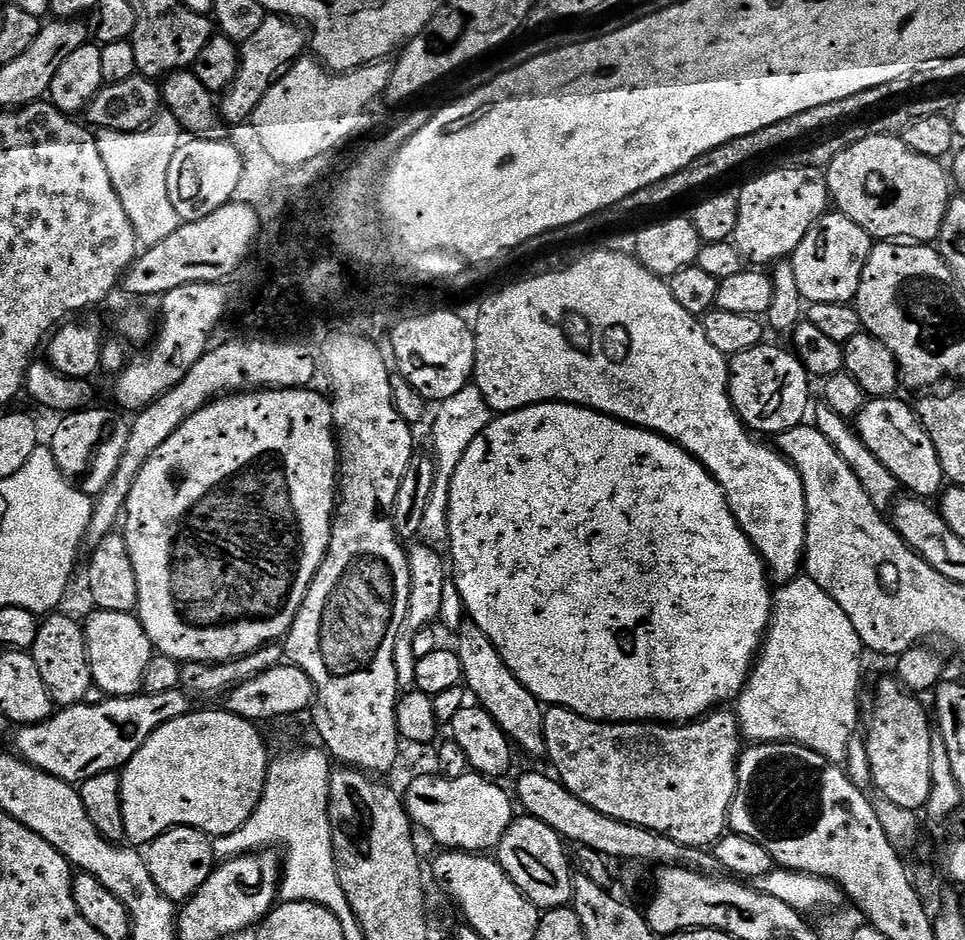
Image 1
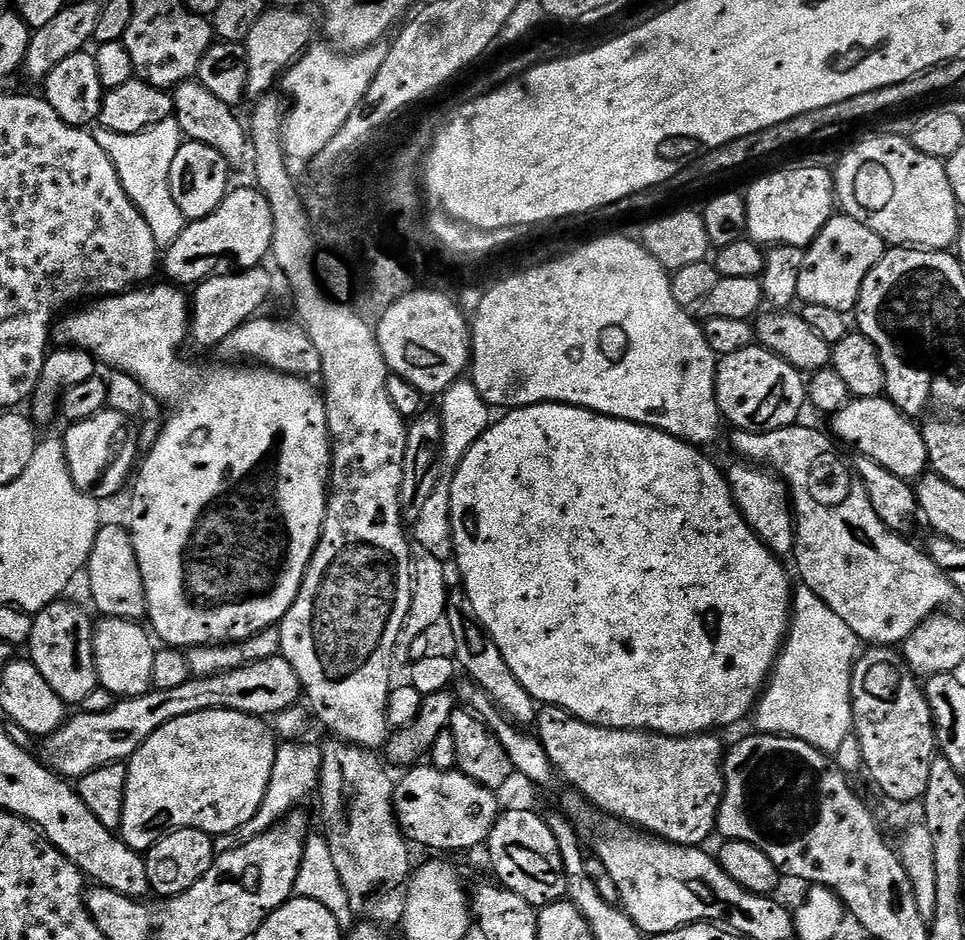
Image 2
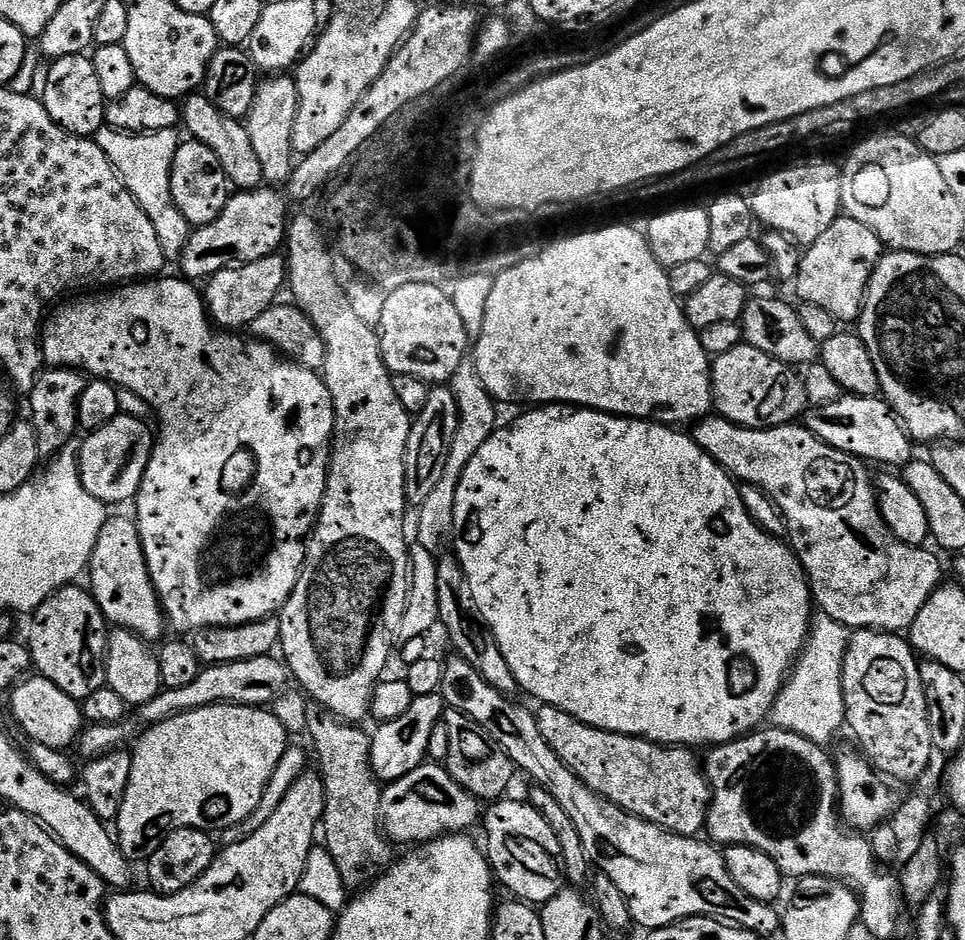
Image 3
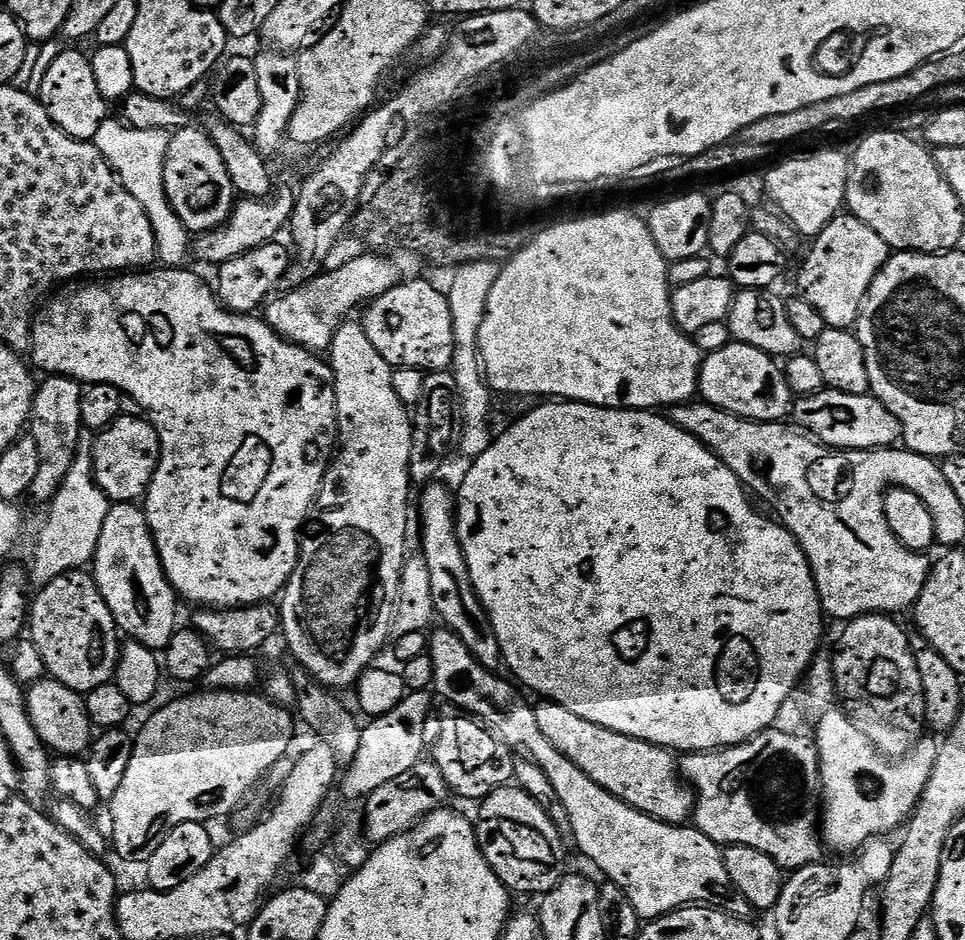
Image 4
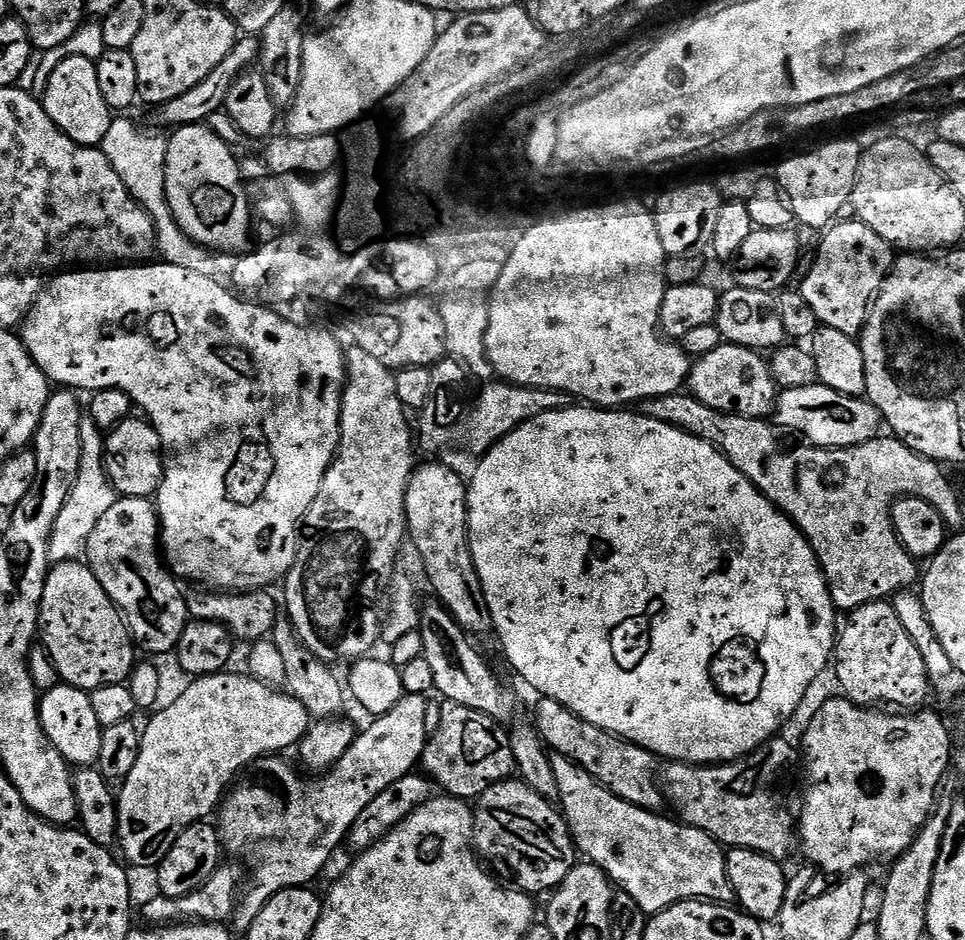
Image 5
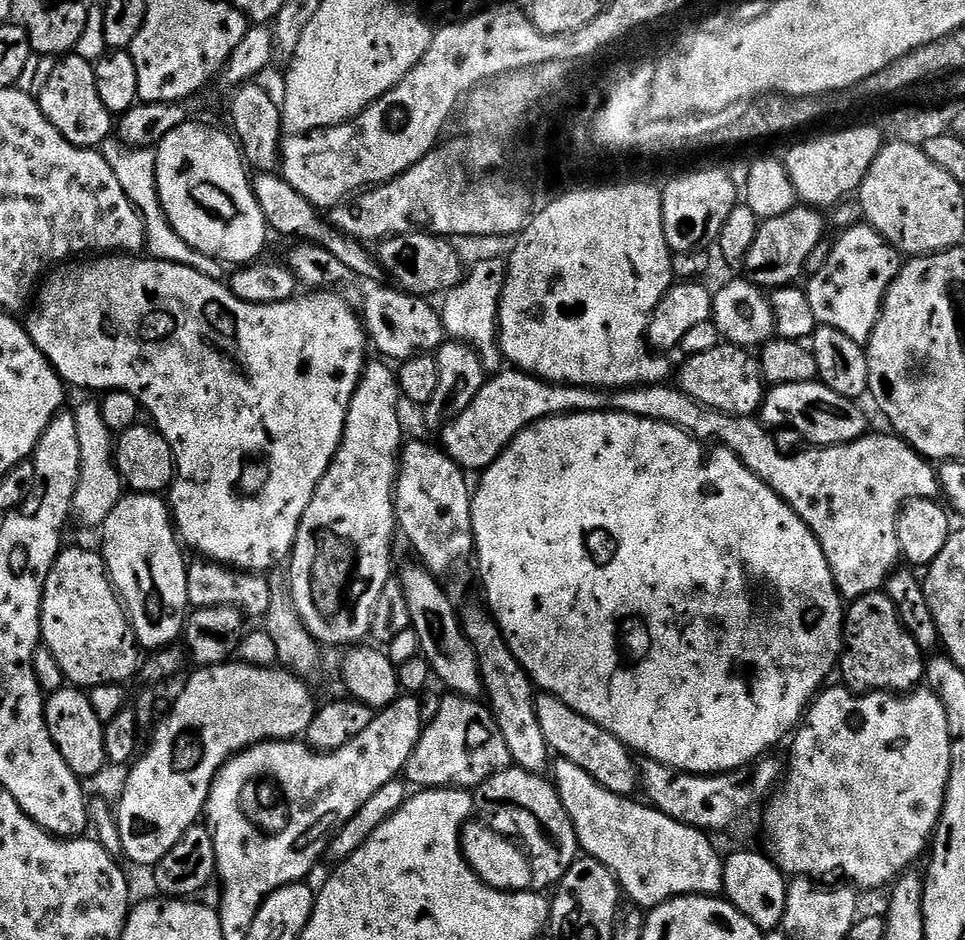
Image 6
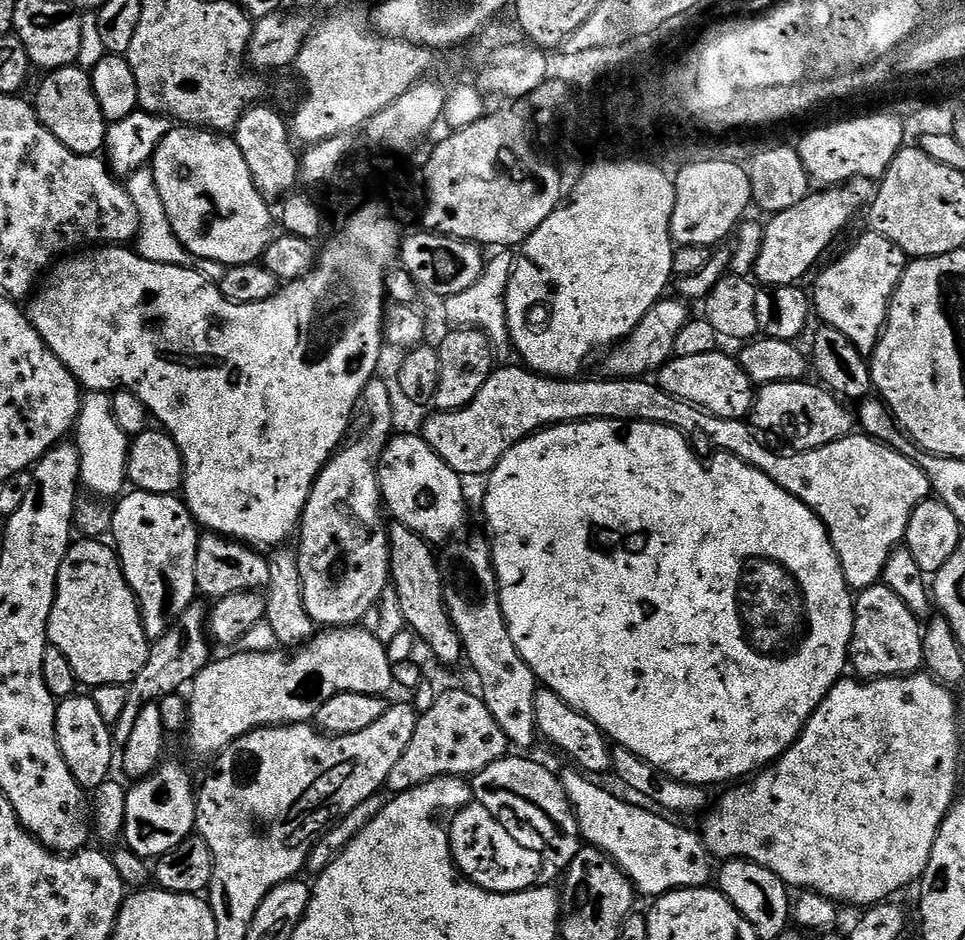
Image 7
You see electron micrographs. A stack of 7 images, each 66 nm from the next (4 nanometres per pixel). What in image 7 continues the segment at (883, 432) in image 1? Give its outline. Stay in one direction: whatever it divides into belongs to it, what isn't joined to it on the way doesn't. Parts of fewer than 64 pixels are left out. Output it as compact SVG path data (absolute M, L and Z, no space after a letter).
M782 382L765 384L756 393L752 404L750 423L757 433L777 432L785 436L796 450L821 448L830 442L853 435L854 412L841 397L831 393L819 383Z

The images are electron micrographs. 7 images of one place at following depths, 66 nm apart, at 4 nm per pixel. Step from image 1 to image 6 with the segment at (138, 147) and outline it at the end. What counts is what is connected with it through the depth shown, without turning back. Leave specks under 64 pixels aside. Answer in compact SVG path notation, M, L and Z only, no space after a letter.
M109 138L102 145L102 155L114 170L114 174L118 174L118 182L122 185L122 190L126 190L126 198L130 198L130 202L136 205L140 217L144 219L147 255L153 260L165 260L171 264L190 266L194 270L206 274L206 278L223 281L226 276L224 261L215 260L198 250L194 250L194 246L182 242L182 238L178 238L174 226L170 226L156 185L155 151L152 148L129 148L127 144L119 139Z

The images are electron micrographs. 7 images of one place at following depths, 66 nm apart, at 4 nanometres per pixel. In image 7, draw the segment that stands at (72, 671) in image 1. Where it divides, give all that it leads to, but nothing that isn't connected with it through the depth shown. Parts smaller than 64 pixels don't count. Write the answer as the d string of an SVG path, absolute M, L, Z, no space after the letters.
M80 538L69 547L66 558L58 570L58 578L56 579L56 597L54 598L52 613L48 619L49 645L58 650L62 650L62 654L66 654L66 658L74 670L77 681L79 681L81 685L88 684L87 687L89 689L97 688L98 686L106 686L107 684L123 684L125 686L131 684L132 679L138 674L138 670L142 670L142 666L146 666L146 658L148 657L148 649L150 647L148 635L140 621L140 607L136 601L136 595L130 590L130 586L126 582L124 571L120 565L120 557L116 555L116 549L111 543L104 543L108 542L105 542L100 538Z

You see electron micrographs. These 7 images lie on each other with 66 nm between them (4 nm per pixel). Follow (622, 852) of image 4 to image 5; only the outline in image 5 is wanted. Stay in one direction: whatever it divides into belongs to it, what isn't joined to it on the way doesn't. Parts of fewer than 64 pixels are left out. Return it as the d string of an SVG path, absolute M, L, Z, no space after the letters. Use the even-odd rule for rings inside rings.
M439 602L423 605L420 608L420 627L422 646L426 662L430 662L434 673L434 689L444 700L458 702L458 706L470 706L490 718L501 722L507 721L508 708L504 705L504 688L498 677L492 673L484 656L475 648L473 637L458 626L444 605ZM553 755L552 765L554 778L558 782L558 804L564 819L568 821L568 829L572 831L577 849L583 855L585 852L588 855L585 857L599 866L619 891L630 894L630 898L634 898L644 912L655 914L683 900L711 900L729 906L736 904L736 895L728 881L725 849L713 836L679 819L667 820L664 814L647 812L645 808L618 798L570 758Z

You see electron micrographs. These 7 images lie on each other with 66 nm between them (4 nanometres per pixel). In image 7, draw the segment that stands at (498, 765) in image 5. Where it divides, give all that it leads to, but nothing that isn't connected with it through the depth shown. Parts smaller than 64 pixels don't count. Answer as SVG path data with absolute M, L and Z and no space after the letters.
M460 688L441 691L434 706L417 715L414 738L410 738L410 746L406 746L402 758L394 762L386 788L389 793L395 794L422 786L439 776L471 778L490 766L490 762L500 760L509 752L510 745L506 734L502 734L502 726L498 726L494 714L490 714L479 694L475 691L463 692Z

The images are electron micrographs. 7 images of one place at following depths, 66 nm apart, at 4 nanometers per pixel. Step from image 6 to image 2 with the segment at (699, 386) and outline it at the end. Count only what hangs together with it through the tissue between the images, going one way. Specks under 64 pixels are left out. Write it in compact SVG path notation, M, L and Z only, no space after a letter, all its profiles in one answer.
M753 346L738 350L738 354L719 357L716 366L716 397L721 417L741 432L773 432L779 428L791 428L797 423L800 411L806 408L806 380L789 360L783 360L769 348Z

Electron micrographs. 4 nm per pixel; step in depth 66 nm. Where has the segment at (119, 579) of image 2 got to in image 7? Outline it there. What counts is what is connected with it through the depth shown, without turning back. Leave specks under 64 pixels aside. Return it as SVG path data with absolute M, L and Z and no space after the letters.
M132 490L121 495L118 503L120 505L112 508L110 536L114 541L116 555L120 557L120 565L126 582L136 595L142 626L146 630L149 641L155 642L158 638L162 638L162 634L166 634L169 626L197 599L194 566L198 558L198 546L202 532L192 516L192 511L179 495L163 496Z

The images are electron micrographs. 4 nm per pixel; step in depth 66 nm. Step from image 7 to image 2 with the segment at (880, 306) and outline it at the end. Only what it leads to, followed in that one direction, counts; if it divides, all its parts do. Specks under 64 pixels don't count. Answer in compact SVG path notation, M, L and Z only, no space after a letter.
M847 214L833 215L804 249L802 270L798 274L799 299L804 304L831 306L833 310L851 313L860 297L862 282L866 282L866 274L874 270L885 251L884 239L874 234L870 226L862 226L862 222Z

